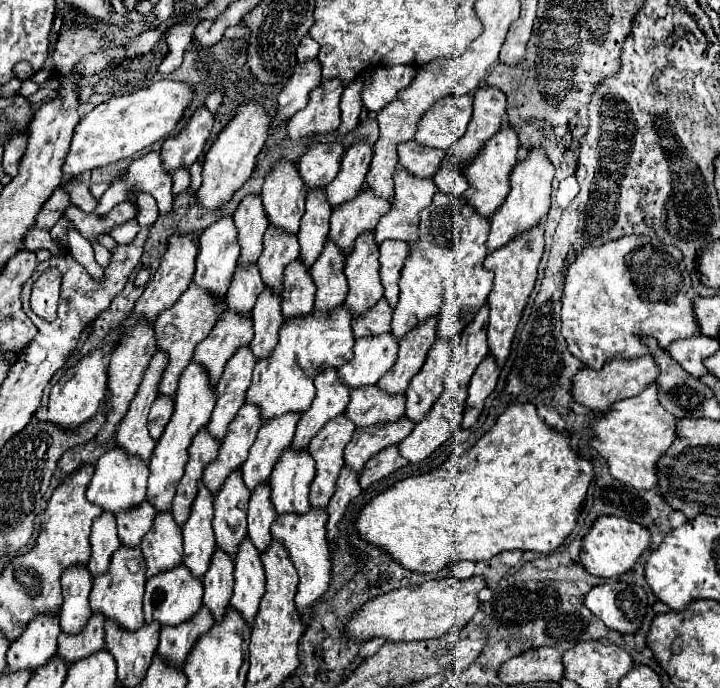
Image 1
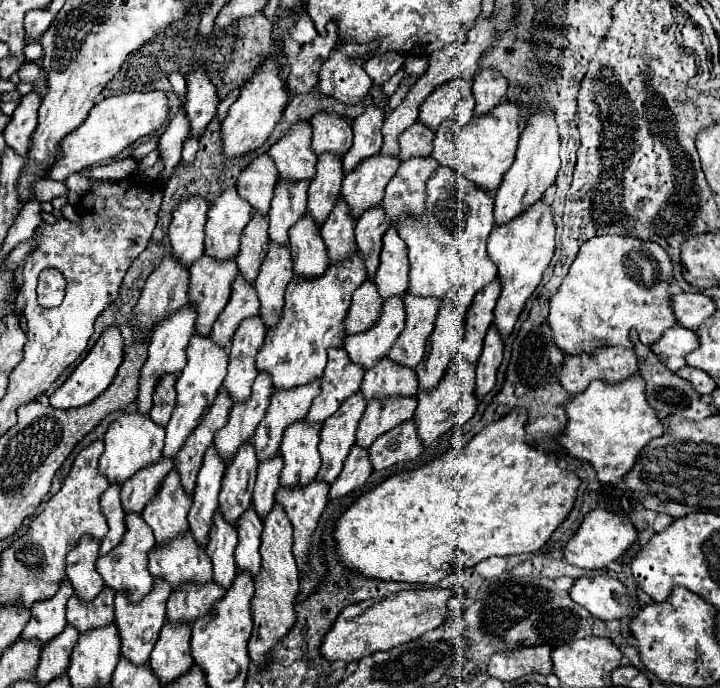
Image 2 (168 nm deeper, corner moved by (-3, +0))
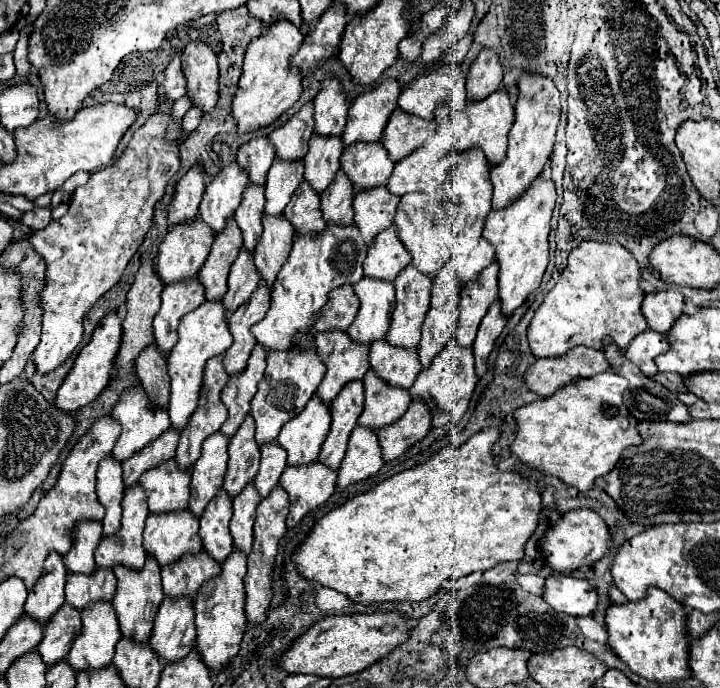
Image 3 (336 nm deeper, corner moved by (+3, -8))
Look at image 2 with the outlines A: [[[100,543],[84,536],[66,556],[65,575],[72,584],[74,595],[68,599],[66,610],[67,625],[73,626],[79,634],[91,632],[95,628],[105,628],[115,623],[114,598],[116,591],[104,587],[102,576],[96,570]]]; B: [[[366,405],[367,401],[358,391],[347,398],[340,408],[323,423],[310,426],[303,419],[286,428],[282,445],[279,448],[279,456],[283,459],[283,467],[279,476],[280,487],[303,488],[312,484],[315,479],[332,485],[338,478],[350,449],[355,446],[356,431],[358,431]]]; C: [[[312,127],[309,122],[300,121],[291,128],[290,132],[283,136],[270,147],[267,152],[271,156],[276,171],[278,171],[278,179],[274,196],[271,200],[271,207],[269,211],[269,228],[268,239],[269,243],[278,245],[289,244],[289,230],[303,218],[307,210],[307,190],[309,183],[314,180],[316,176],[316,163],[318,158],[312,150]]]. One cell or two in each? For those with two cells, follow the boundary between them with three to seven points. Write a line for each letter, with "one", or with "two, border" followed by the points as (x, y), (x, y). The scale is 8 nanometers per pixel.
A: two, border (104, 587), (87, 603), (74, 595)
B: two, border (322, 423), (317, 444), (320, 465), (315, 475), (316, 478)
C: two, border (279, 181), (295, 183), (304, 180), (308, 183)

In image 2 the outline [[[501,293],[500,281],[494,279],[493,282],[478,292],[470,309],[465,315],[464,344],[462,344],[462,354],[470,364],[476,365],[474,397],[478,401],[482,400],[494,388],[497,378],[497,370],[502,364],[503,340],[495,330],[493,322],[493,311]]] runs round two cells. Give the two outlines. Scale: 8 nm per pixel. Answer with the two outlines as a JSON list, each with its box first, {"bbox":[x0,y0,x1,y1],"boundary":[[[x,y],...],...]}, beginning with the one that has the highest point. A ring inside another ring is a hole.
[{"bbox":[462,281,501,364],"boundary":[[[500,281],[493,282],[478,292],[465,315],[462,354],[470,364],[477,364],[482,353],[484,338],[493,322],[493,311],[501,293]]]},{"bbox":[474,325,503,401],"boundary":[[[490,325],[488,333],[484,338],[482,353],[478,359],[475,371],[474,397],[478,401],[482,400],[494,388],[497,378],[497,370],[502,364],[503,340],[495,330],[494,325]]]}]

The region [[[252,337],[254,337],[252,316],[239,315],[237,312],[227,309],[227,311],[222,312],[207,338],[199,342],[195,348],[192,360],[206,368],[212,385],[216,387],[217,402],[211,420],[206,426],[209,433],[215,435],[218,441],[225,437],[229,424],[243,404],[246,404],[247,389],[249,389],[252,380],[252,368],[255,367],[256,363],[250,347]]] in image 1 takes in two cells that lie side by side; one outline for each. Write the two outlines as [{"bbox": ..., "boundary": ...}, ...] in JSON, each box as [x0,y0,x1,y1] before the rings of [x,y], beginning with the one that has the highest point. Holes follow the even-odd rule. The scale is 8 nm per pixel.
[{"bbox":[192,309,254,386],"boundary":[[[227,309],[222,312],[207,338],[197,344],[192,360],[206,368],[212,385],[215,386],[229,358],[240,346],[250,345],[252,337],[254,337],[252,316],[239,315]]]},{"bbox":[207,345,256,441],"boundary":[[[250,345],[240,346],[229,358],[217,381],[217,402],[209,420],[207,430],[215,435],[218,441],[227,434],[229,424],[239,409],[246,404],[246,394],[252,380],[252,368],[256,359]]]}]

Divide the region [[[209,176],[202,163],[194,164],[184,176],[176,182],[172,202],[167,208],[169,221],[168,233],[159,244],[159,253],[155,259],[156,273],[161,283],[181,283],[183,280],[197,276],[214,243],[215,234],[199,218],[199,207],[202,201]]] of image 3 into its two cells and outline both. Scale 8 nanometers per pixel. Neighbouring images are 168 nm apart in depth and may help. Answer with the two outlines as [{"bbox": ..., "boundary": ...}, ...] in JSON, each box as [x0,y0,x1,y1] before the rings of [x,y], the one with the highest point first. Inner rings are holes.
[{"bbox":[167,163,209,225],"boundary":[[[202,163],[194,164],[176,182],[172,202],[167,208],[169,225],[191,223],[199,217],[202,201],[209,176]]]},{"bbox":[155,217,214,285],"boundary":[[[199,217],[191,223],[169,225],[168,233],[159,244],[159,253],[155,259],[156,273],[161,283],[165,285],[181,283],[183,280],[191,279],[192,276],[197,276],[210,253],[214,239],[213,231]]]}]

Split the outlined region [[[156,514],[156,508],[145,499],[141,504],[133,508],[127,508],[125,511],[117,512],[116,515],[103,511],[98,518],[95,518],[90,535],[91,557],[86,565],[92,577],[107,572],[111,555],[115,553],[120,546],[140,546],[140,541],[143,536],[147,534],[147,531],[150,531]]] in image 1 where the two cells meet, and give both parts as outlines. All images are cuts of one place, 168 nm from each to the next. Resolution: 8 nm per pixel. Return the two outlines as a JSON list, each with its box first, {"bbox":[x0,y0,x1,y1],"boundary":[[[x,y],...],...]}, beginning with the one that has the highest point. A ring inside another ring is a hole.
[{"bbox":[116,499,156,546],"boundary":[[[146,499],[133,508],[117,512],[116,524],[121,545],[140,546],[140,541],[150,531],[156,514],[156,508]]]},{"bbox":[86,511,122,577],"boundary":[[[103,511],[98,518],[94,519],[90,544],[91,557],[86,566],[94,577],[107,572],[111,555],[122,546],[118,536],[116,515]]]}]

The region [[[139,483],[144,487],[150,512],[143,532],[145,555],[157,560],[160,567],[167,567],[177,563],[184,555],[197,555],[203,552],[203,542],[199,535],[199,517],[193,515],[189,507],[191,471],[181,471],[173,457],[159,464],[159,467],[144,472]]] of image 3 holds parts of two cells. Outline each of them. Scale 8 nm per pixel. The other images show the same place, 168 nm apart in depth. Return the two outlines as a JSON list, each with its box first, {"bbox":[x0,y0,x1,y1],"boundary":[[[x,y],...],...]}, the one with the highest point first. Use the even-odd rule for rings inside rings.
[{"bbox":[140,457,191,514],"boundary":[[[175,457],[140,476],[150,513],[166,514],[189,507],[191,471],[181,471]]]},{"bbox":[143,507,203,567],"boundary":[[[190,507],[183,511],[167,512],[166,514],[153,514],[145,521],[143,532],[143,547],[148,558],[157,560],[160,567],[171,566],[177,563],[184,555],[197,555],[203,552],[203,542],[199,535],[199,517],[193,515]]]}]

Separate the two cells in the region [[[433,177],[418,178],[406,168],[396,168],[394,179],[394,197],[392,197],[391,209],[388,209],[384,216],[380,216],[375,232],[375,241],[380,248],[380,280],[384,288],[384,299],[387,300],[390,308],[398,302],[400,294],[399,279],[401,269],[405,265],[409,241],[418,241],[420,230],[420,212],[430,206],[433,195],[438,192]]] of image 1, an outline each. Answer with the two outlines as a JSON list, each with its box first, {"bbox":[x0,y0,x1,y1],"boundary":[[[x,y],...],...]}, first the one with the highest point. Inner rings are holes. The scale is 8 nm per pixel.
[{"bbox":[375,168,438,245],"boundary":[[[396,168],[394,179],[394,197],[392,197],[391,209],[384,216],[380,216],[375,232],[375,241],[381,245],[384,240],[398,240],[402,242],[418,241],[420,230],[420,212],[430,206],[433,195],[438,192],[433,177],[418,178],[406,168]]]},{"bbox":[380,240,409,308],"boundary":[[[384,240],[380,248],[380,280],[384,288],[384,299],[390,308],[398,302],[400,294],[399,279],[401,269],[405,265],[409,246],[406,242],[398,240]]]}]

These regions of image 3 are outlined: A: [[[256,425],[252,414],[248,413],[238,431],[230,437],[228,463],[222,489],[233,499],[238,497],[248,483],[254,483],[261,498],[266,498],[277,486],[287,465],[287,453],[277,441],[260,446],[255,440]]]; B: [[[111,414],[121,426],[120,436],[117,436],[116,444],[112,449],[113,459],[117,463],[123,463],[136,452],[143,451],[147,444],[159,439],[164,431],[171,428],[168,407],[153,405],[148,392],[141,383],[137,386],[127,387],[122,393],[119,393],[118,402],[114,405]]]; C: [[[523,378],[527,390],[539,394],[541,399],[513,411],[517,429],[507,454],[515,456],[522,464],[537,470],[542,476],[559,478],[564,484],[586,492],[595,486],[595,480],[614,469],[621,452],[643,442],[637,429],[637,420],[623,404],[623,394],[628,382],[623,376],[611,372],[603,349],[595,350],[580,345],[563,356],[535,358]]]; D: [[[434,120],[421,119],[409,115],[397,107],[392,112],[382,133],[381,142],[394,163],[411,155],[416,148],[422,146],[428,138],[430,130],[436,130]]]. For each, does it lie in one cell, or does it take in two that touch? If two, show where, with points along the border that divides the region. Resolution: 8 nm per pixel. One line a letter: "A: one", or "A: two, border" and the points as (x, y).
A: two, border (260, 446), (259, 464), (253, 477), (253, 482)
B: one
C: two, border (610, 371), (601, 371), (587, 377), (568, 381), (550, 395), (541, 397)
D: one

